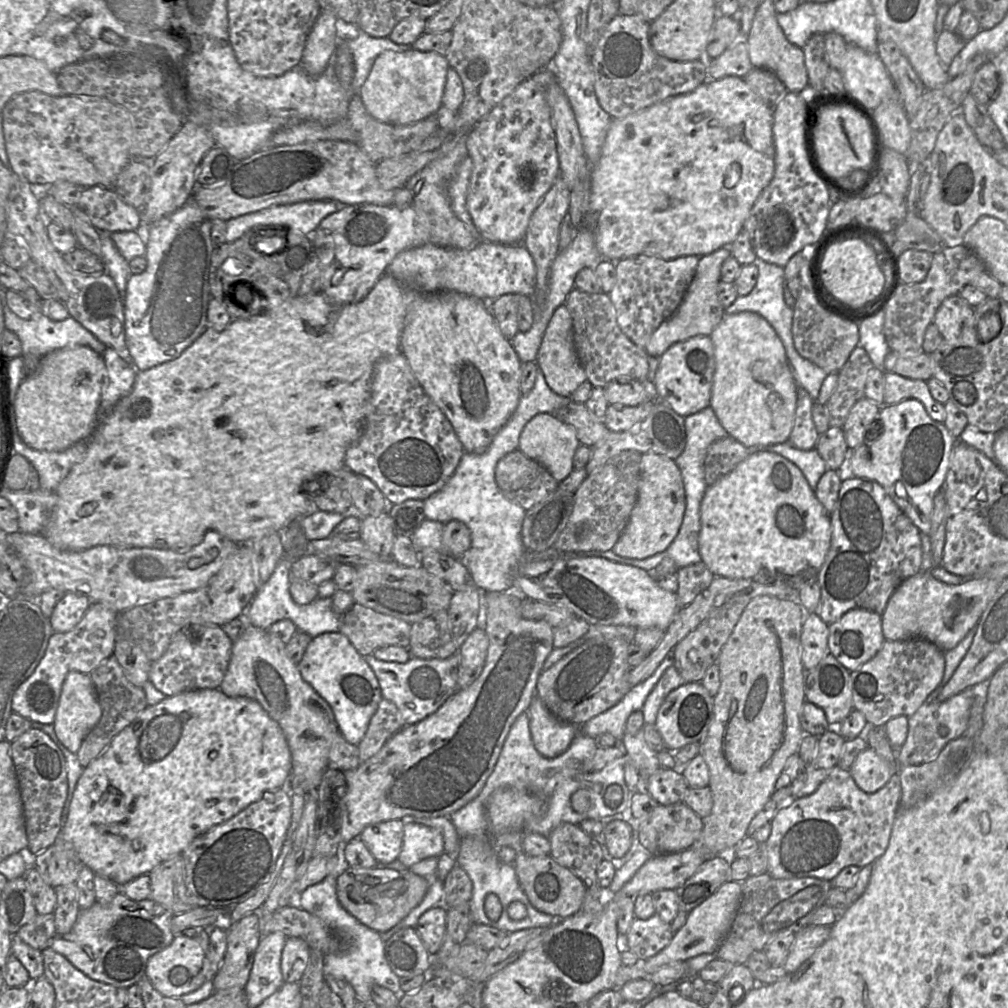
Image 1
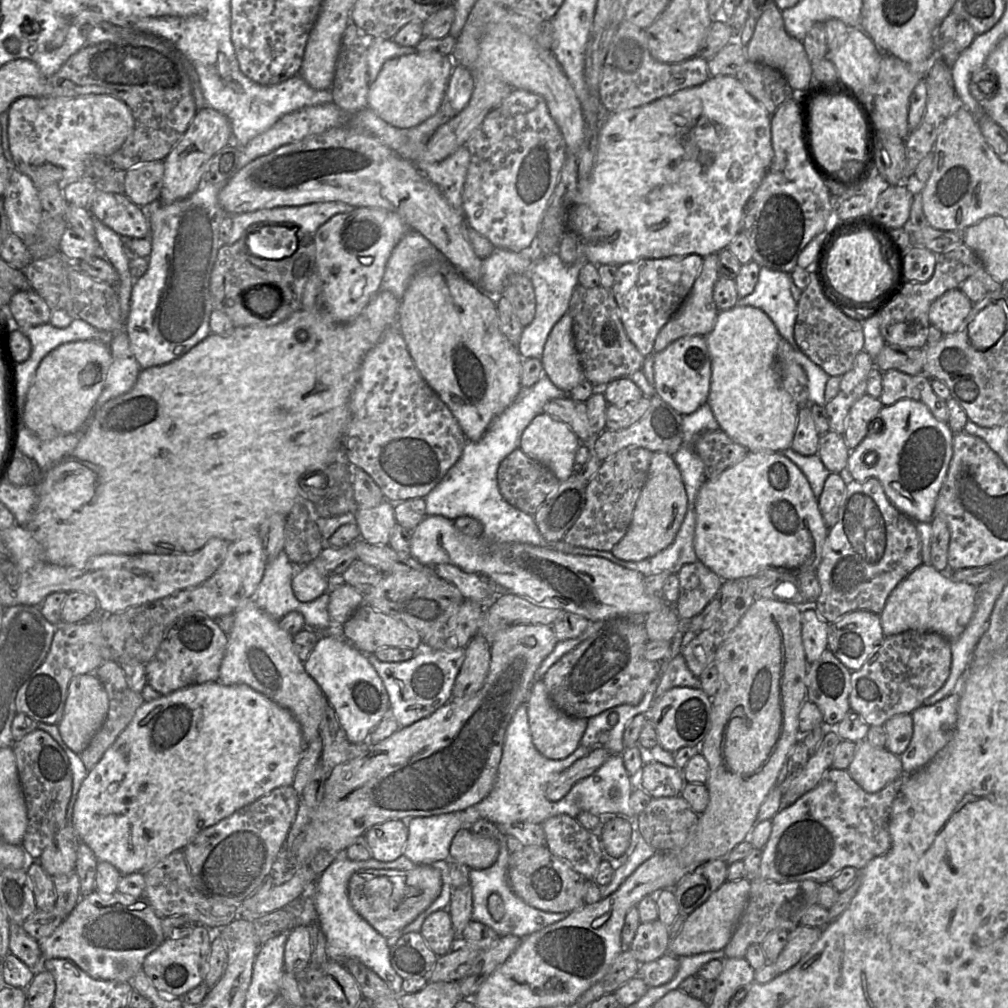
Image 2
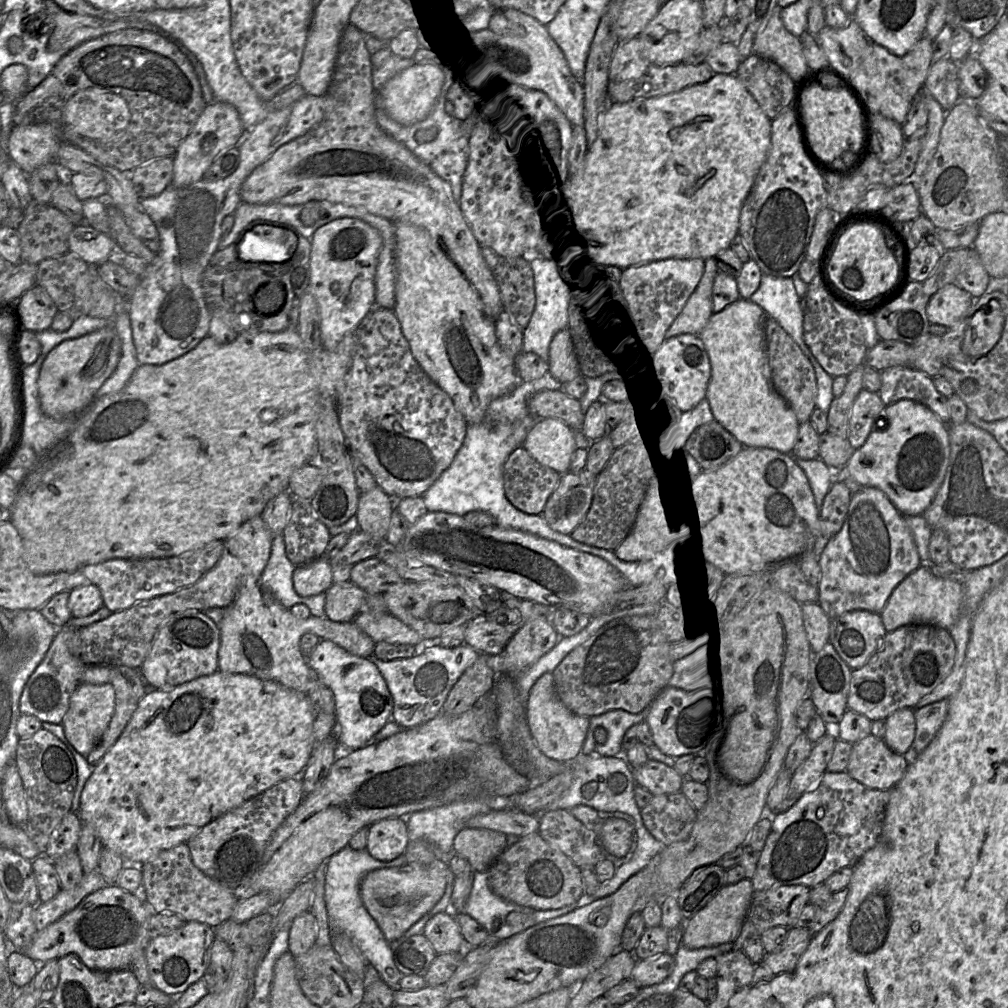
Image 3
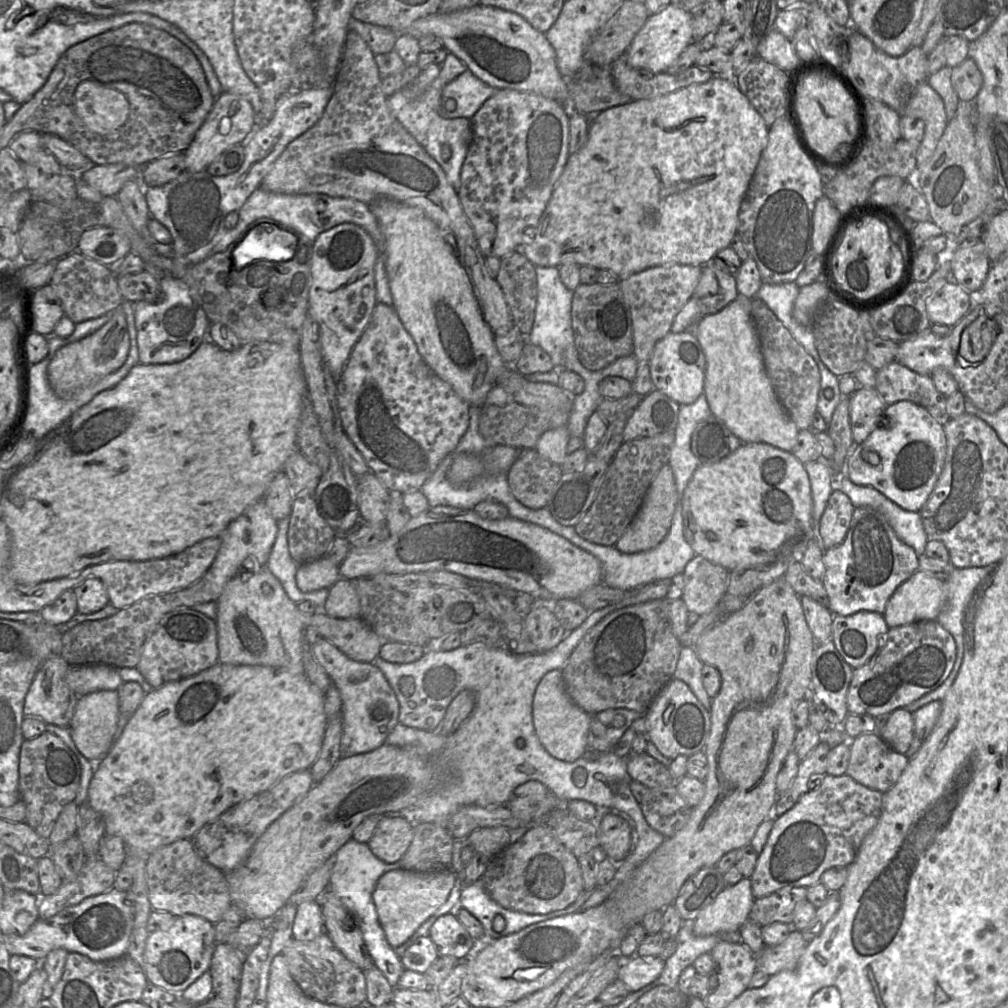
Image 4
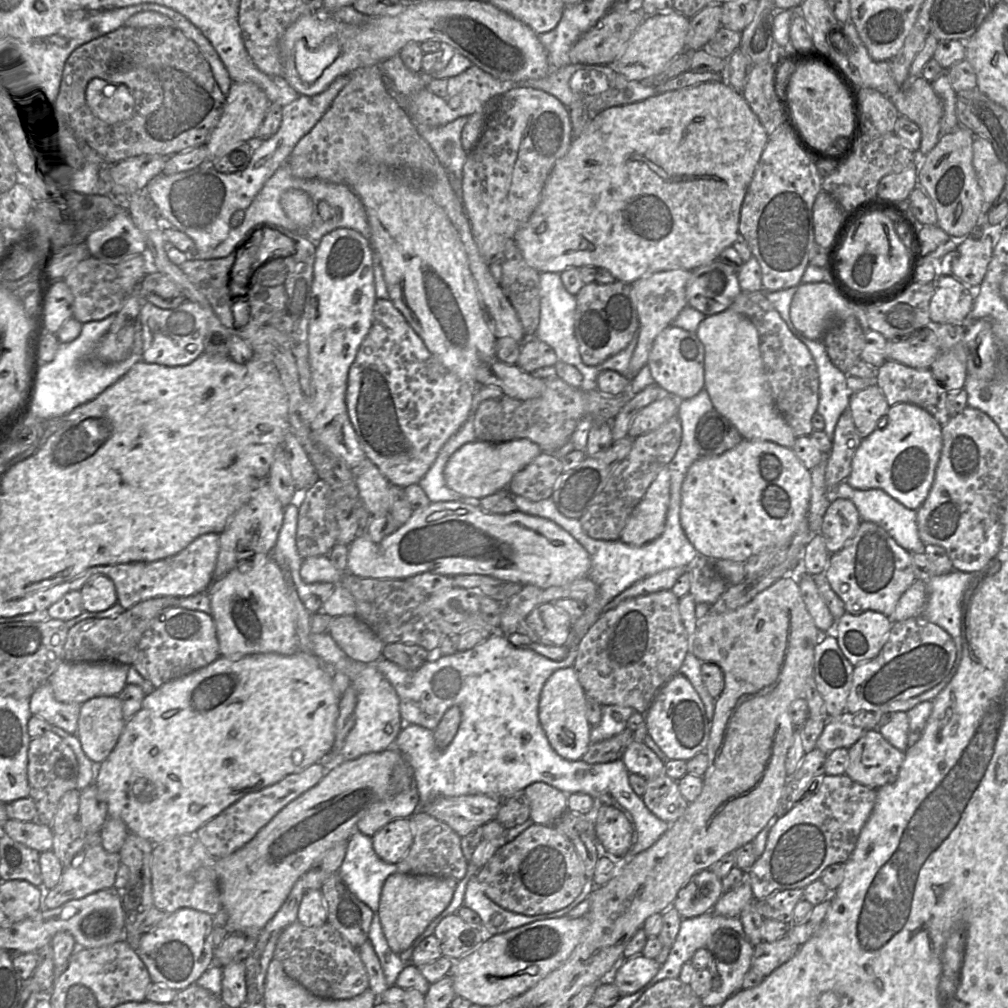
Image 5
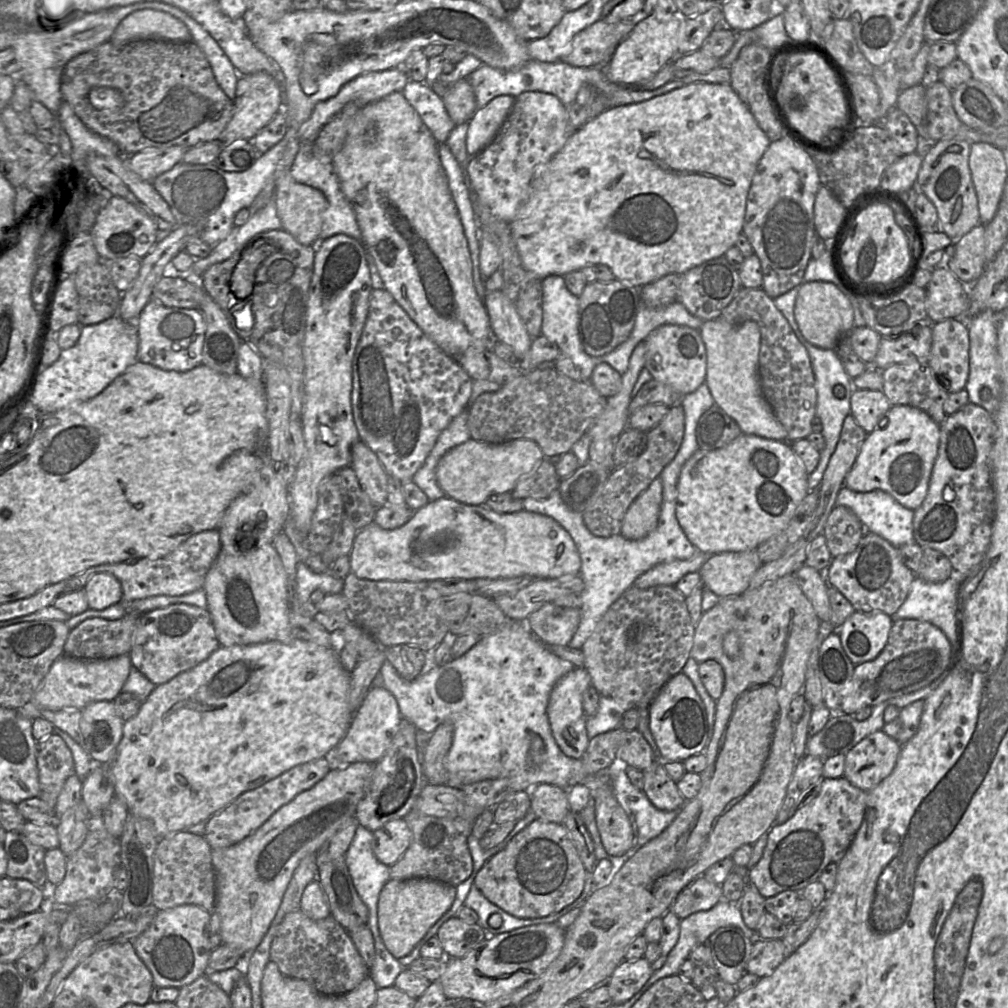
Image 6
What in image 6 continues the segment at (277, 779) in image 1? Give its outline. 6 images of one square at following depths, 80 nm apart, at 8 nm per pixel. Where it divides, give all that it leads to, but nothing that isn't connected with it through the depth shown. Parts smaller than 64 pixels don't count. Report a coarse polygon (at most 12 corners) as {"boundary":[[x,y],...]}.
{"boundary":[[220,645],[103,764],[160,838],[335,752],[337,646]]}

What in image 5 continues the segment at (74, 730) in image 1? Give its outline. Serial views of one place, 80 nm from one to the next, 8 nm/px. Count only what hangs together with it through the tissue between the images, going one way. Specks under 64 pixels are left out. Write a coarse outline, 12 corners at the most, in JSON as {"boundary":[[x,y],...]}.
{"boundary":[[118,696],[80,707],[76,736],[102,763],[125,726]]}

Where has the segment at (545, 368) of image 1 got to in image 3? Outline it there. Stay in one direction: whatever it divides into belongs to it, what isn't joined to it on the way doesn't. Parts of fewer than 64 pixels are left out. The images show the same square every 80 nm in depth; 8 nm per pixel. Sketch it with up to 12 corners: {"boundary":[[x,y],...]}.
{"boundary":[[569,328],[549,346],[548,373],[562,384],[581,376]]}

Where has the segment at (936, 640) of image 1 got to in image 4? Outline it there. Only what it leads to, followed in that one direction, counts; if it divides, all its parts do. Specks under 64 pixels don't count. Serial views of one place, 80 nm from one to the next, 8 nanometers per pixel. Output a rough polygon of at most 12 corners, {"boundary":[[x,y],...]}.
{"boundary":[[917,570],[889,598],[887,626],[936,620],[945,581]]}

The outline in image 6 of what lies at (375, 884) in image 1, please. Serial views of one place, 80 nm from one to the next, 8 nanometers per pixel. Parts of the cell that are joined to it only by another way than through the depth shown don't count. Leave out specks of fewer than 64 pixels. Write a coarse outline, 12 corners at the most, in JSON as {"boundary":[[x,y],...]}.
{"boundary":[[390,879],[378,928],[401,959],[451,908],[456,887]]}

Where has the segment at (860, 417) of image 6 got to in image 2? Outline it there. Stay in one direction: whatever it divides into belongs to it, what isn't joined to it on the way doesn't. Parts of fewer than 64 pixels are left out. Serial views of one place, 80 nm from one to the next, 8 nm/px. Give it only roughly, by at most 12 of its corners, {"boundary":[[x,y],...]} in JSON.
{"boundary":[[864,394],[852,405],[843,433],[849,450],[867,435],[883,404]]}

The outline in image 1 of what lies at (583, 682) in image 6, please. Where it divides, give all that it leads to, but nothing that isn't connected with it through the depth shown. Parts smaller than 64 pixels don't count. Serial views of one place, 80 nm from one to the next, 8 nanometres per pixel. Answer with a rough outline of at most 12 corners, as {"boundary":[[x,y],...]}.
{"boundary":[[536,694],[527,712],[534,747],[565,752],[581,727],[556,718]]}

